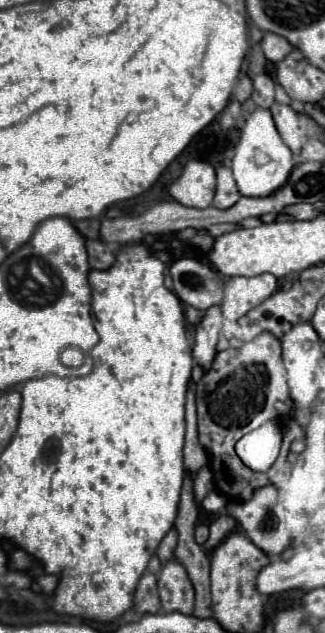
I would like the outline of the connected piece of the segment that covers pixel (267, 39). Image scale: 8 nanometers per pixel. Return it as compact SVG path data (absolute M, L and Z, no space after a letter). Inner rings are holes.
M264 33L260 45L262 45L264 55L274 63L282 61L292 51L290 43L286 43L286 39L282 39L280 35L274 35L274 33Z

